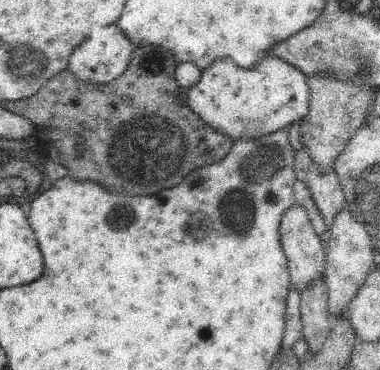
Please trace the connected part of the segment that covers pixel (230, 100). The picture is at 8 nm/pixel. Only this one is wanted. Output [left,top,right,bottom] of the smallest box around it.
[186,57,309,142]

